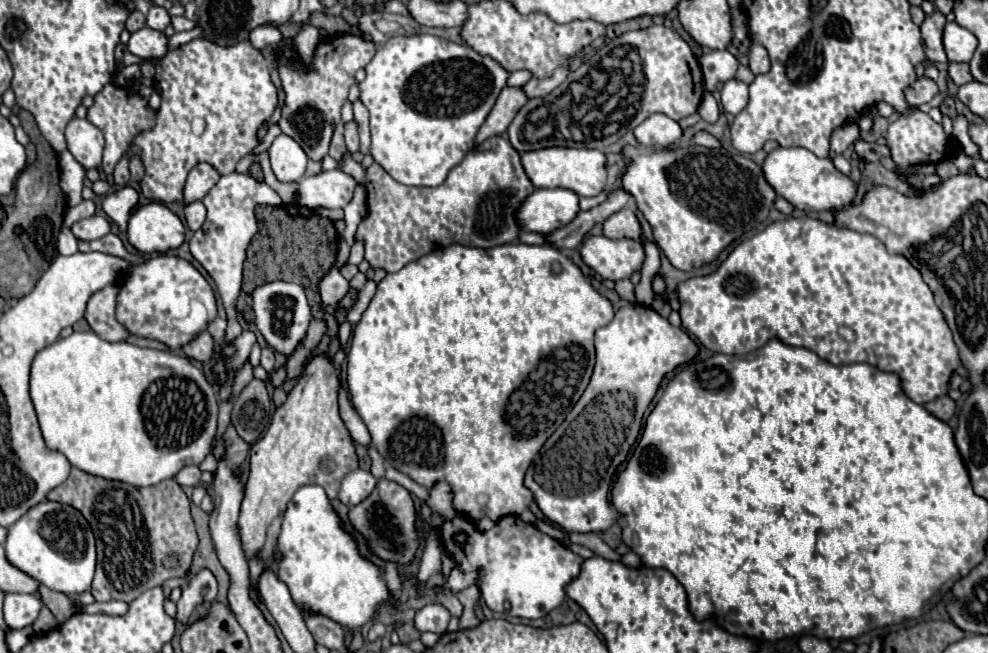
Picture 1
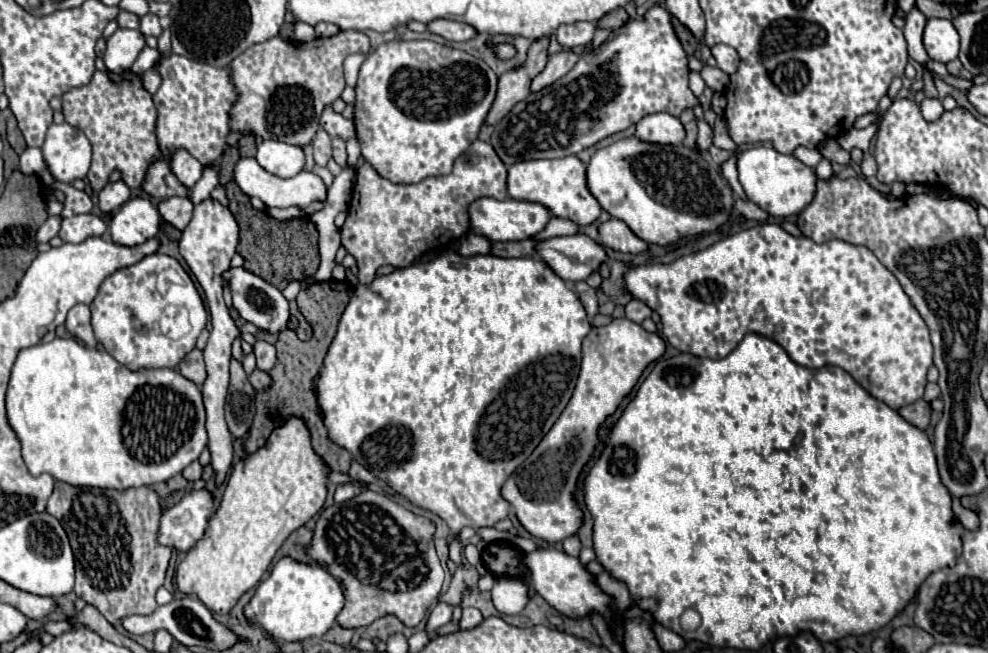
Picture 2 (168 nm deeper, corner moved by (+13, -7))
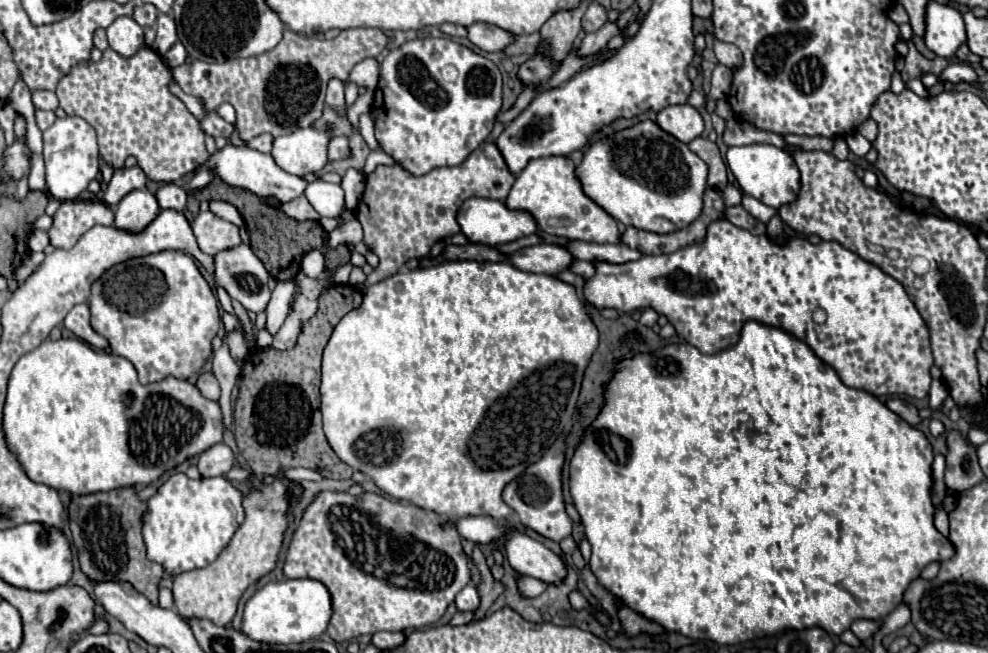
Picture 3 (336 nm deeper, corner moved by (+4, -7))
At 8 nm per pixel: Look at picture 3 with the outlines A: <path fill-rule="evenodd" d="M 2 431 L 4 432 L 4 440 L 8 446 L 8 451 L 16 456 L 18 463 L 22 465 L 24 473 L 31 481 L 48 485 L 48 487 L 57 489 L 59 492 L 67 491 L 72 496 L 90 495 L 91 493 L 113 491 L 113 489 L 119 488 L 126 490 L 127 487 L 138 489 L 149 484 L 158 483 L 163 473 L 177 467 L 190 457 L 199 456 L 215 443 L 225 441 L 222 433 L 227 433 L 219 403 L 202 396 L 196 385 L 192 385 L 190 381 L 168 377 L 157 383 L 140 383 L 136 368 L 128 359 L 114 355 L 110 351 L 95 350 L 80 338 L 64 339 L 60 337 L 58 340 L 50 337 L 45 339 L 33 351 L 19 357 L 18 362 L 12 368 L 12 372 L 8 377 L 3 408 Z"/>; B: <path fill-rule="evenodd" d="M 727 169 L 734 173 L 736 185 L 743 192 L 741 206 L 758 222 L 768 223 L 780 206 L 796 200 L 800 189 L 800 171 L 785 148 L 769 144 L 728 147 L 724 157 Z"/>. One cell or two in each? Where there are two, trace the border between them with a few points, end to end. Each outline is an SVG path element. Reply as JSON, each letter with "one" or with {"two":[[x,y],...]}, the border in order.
{"A":"one","B":{"two":[[743,194],[749,194],[776,210]]}}

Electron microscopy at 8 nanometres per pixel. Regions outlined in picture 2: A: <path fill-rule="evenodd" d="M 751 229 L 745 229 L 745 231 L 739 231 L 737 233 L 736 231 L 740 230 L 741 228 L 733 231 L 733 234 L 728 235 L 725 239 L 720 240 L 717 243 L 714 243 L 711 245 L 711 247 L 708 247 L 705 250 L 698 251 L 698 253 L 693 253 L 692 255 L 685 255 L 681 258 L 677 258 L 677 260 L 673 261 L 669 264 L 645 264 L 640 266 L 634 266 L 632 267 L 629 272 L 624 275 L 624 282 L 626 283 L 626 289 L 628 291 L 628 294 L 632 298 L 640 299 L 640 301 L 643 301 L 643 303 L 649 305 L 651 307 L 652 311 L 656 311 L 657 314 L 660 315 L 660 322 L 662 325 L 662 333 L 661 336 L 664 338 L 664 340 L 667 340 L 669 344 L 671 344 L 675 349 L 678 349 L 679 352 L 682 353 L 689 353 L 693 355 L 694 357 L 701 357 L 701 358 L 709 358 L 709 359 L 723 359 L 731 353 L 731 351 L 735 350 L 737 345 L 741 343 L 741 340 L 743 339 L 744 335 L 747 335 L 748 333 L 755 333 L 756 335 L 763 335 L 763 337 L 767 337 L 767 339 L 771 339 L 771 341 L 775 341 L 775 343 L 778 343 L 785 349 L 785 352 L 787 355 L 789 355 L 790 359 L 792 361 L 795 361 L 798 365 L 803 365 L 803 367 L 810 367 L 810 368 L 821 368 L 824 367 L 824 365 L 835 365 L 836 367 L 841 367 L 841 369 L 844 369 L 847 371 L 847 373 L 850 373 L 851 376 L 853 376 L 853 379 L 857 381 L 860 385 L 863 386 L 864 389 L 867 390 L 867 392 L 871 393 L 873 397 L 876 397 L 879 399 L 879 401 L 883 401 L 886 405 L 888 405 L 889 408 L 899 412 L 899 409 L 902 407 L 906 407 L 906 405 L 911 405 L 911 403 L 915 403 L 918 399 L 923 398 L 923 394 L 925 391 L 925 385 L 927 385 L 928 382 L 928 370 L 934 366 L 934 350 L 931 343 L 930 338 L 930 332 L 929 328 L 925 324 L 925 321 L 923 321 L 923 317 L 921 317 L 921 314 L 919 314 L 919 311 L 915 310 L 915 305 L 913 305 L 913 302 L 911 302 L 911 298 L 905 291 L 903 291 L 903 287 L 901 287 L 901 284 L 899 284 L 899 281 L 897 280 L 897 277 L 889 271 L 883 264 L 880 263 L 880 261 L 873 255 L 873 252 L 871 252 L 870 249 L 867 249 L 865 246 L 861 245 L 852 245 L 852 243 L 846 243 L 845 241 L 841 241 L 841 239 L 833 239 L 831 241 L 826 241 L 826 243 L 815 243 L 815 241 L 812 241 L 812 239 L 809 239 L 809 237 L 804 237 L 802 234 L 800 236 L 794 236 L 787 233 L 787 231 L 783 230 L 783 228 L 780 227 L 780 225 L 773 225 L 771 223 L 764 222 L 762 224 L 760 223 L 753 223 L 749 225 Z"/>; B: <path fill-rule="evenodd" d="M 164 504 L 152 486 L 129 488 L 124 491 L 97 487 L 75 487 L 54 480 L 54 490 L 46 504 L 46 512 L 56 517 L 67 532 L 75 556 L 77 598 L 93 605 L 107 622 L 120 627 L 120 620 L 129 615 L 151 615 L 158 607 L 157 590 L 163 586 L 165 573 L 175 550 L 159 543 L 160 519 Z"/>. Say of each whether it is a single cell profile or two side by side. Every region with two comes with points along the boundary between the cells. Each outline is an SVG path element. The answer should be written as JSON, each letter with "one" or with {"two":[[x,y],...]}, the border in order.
{"A":"one","B":"one"}

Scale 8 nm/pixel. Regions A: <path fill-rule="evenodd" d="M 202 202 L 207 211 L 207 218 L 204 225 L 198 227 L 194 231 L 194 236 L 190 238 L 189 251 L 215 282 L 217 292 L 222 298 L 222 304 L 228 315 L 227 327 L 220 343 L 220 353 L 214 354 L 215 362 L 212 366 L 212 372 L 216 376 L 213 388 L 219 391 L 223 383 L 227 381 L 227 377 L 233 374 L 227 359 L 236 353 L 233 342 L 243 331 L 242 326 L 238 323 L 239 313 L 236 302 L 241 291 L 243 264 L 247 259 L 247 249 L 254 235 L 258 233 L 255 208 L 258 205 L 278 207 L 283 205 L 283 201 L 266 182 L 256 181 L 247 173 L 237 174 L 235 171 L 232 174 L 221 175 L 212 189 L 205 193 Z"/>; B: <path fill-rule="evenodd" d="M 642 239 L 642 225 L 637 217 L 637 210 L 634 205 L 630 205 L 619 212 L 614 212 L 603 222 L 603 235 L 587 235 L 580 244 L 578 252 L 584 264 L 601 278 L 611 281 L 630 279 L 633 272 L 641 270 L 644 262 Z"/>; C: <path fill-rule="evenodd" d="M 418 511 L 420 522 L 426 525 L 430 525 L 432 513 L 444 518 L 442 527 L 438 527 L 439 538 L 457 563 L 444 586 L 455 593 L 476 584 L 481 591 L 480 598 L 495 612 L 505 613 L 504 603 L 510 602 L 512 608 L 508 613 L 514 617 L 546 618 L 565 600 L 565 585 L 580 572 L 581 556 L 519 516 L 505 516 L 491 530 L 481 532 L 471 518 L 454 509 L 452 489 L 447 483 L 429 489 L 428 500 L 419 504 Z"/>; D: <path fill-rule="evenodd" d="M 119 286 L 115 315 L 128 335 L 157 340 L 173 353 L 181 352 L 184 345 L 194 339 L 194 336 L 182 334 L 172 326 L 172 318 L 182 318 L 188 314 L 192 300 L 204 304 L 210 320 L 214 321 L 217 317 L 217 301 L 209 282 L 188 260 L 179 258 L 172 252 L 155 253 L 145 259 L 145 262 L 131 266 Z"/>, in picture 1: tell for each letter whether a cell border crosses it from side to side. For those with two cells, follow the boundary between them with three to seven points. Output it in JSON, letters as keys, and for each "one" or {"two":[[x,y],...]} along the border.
{"A":"one","B":{"two":[[602,235],[608,238],[627,237],[641,241]]},"C":"one","D":"one"}

